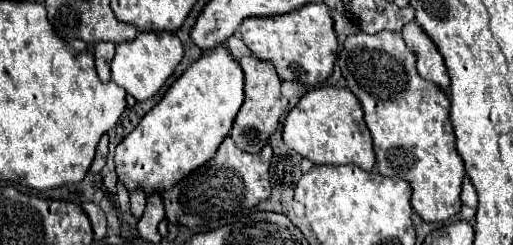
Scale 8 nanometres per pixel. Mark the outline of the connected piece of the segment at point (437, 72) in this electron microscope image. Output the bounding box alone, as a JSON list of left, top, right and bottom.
[403,23,449,93]

